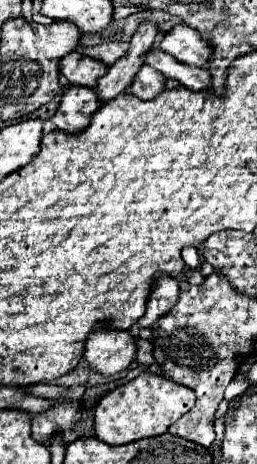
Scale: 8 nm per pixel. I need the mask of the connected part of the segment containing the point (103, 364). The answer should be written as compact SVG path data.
M99 324L85 344L83 358L91 370L109 376L127 368L135 358L135 352L137 344L131 330L117 330L107 324Z

